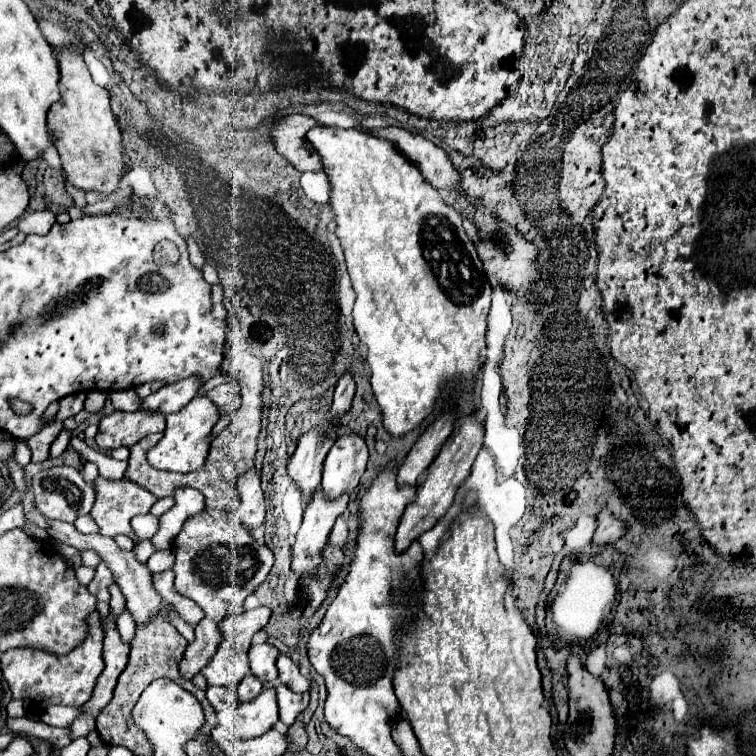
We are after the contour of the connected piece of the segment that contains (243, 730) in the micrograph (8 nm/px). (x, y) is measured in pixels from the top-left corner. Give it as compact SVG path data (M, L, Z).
M269 686L255 700L239 704L239 708L233 714L233 730L241 738L255 738L271 730L277 720L279 712L277 712L275 688Z

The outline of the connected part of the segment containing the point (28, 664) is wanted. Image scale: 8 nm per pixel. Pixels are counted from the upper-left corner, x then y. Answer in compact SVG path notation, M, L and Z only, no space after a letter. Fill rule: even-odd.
M95 610L91 616L91 632L83 644L77 644L77 656L51 656L51 652L33 650L33 648L15 648L1 654L3 676L13 692L15 700L25 702L25 710L29 714L41 716L49 706L83 706L95 688L99 674L105 668L103 662L103 630L101 630L101 614Z

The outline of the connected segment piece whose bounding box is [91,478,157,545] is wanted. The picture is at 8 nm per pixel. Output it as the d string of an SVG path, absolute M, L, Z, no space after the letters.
M97 478L95 490L97 498L91 510L91 518L99 526L99 534L111 538L115 538L117 534L125 534L136 545L138 539L135 538L129 520L137 514L147 514L157 498L141 486L131 484L129 480L111 482Z

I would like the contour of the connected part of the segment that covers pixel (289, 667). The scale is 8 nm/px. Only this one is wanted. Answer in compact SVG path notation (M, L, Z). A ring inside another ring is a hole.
M279 656L277 658L277 668L279 668L279 680L291 688L293 692L307 692L309 690L309 682L307 678L301 674L299 666L289 658L289 656Z

